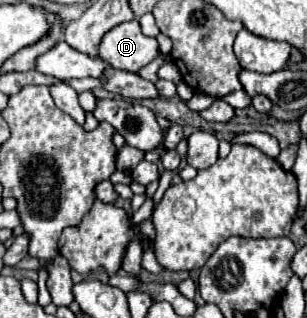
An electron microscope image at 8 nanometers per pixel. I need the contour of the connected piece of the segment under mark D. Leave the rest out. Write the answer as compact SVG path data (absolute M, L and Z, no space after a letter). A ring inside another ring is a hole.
M136 19L120 23L114 29L110 29L102 37L98 53L98 57L110 63L114 69L130 73L138 73L158 55L160 55L158 41L154 37L146 37L140 31L140 23Z

